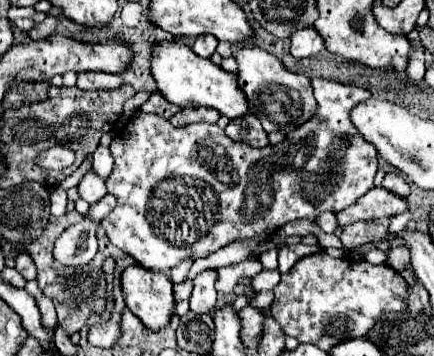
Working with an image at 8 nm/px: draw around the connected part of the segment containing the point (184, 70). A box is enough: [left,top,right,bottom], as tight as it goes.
[151,42,249,120]

